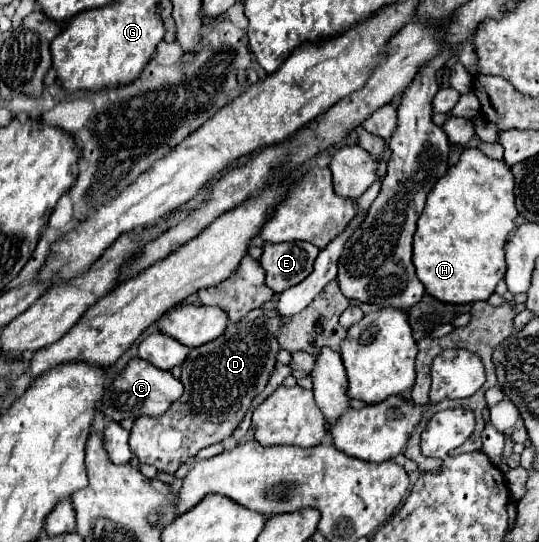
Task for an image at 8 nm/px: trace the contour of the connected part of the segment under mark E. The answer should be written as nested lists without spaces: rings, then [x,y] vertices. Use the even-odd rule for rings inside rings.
[[[308,241],[290,243],[266,243],[260,257],[260,265],[266,271],[266,285],[274,293],[282,293],[292,285],[298,285],[312,271],[318,247]]]

